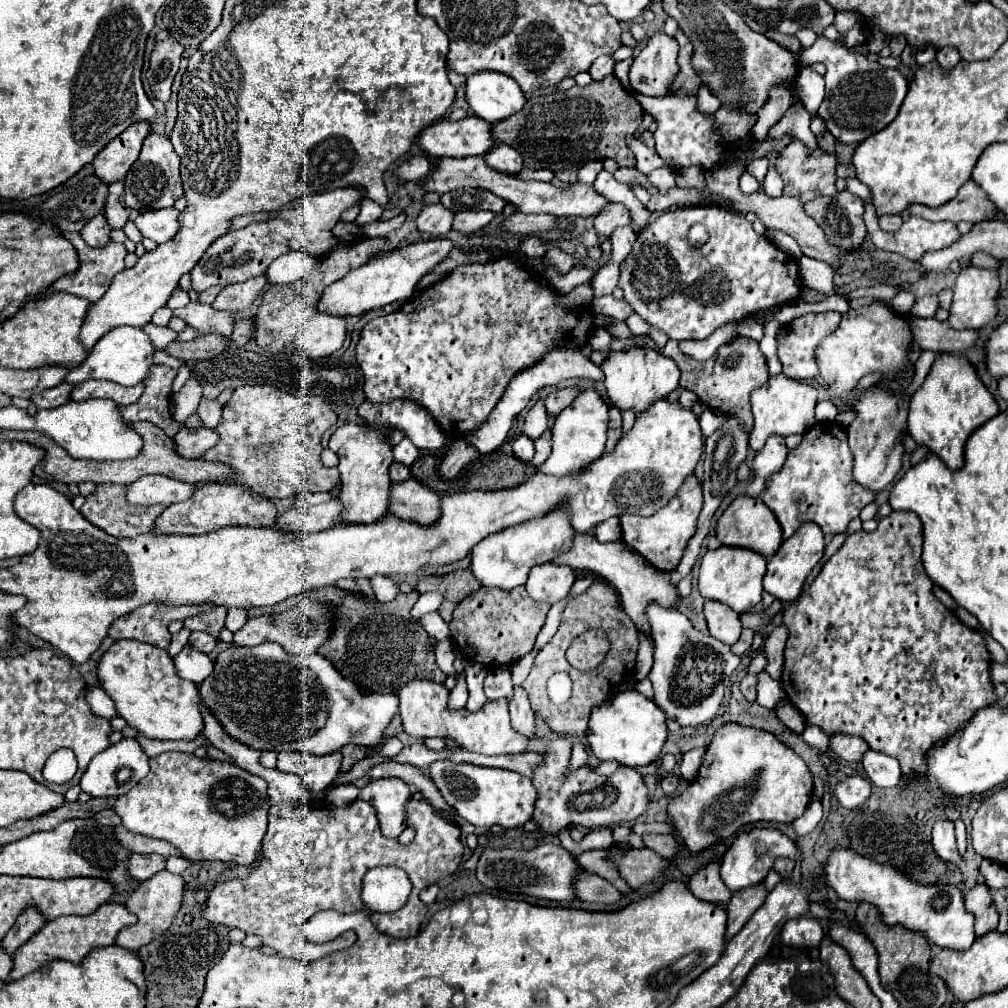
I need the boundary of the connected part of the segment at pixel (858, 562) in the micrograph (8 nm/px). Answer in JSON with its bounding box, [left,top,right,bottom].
[781,512,997,774]

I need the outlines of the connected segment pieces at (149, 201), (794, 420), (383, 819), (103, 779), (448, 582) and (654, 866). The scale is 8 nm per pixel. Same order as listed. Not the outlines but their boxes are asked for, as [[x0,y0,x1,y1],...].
[[123,132,183,210],[749,374,817,452],[359,778,411,838],[79,738,149,798],[417,570,481,622],[609,846,667,888]]

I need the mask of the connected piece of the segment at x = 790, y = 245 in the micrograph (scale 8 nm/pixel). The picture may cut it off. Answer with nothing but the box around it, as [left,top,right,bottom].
[767,230,803,258]

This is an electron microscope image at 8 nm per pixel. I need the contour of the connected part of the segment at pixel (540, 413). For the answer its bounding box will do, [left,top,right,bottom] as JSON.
[523,400,547,440]

